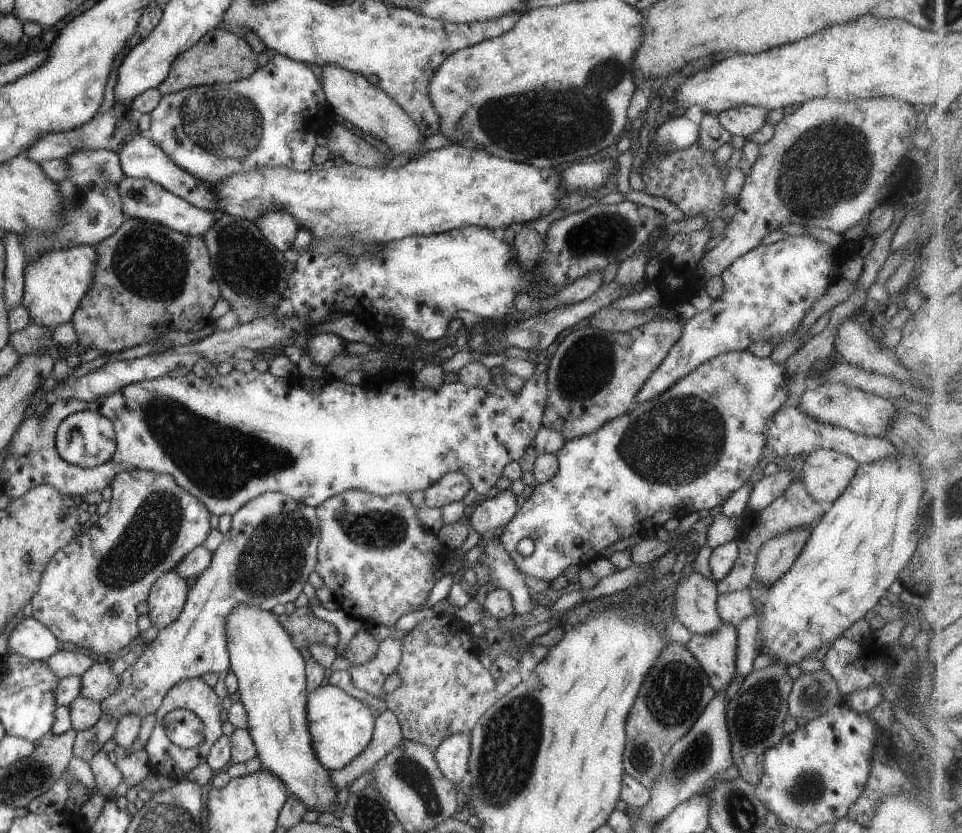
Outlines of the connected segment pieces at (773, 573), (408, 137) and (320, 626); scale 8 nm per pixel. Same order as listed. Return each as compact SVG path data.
M811 526L791 529L767 540L756 553L752 582L771 587L793 565L810 532Z
M333 63L321 65L320 86L326 102L331 111L347 122L351 122L355 128L365 133L370 133L385 143L391 153L409 153L412 158L422 155L427 148L421 147L422 138L413 120L401 111L401 108L382 92L378 86L367 82L367 78L360 73L355 73Z
M305 605L295 608L291 613L284 612L280 616L274 615L282 630L287 632L294 648L309 648L311 645L325 644L334 649L338 643L336 628L312 616L311 610Z

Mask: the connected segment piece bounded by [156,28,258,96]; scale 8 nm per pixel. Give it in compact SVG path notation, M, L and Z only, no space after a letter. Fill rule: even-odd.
M215 28L203 34L190 48L179 54L172 62L170 72L156 87L163 95L180 93L188 87L229 83L238 79L248 78L257 70L258 54L254 54L243 36Z

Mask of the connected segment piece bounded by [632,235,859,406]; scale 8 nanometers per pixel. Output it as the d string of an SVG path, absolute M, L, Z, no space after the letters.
M786 235L779 242L773 242L769 246L755 246L746 254L738 257L718 276L722 283L720 296L713 299L713 304L707 310L701 310L689 320L684 321L681 337L673 344L673 347L657 366L657 369L653 370L653 373L639 388L632 406L657 397L662 391L667 390L670 385L677 382L678 379L719 354L746 350L749 344L753 342L764 341L775 345L774 341L787 340L788 335L794 334L794 331L796 332L797 327L805 314L811 309L813 303L824 295L828 287L838 280L838 277L842 276L842 267L845 260L853 257L857 264L859 263L857 248L859 248L859 244L855 241L847 242L843 240L839 246L832 248L810 235Z

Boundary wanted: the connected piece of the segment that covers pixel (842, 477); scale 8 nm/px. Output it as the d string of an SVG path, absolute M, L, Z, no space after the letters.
M818 449L807 456L801 482L813 501L828 507L847 489L857 468L857 462L849 456Z

